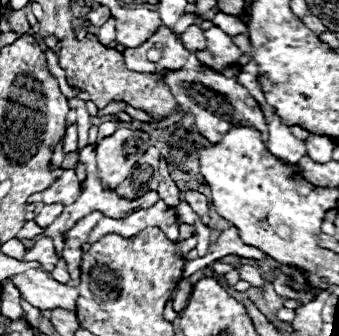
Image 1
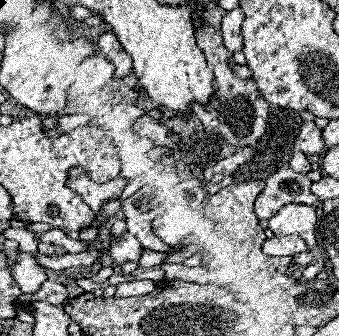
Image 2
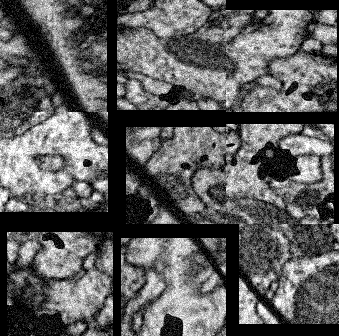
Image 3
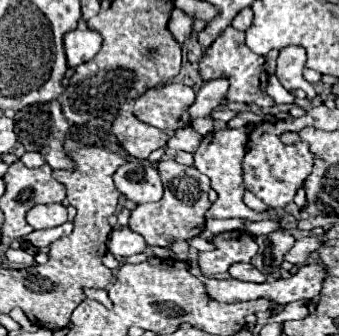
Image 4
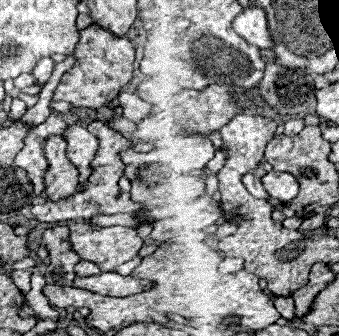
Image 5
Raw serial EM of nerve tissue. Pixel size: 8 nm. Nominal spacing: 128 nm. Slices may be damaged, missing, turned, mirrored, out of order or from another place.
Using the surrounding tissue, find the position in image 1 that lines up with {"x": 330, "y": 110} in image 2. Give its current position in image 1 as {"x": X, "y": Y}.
{"x": 266, "y": 26}

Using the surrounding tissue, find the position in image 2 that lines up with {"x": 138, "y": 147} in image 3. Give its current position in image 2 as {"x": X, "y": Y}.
{"x": 120, "y": 235}

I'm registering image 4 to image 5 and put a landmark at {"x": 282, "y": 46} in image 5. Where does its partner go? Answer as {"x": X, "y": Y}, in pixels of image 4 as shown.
{"x": 38, "y": 73}

